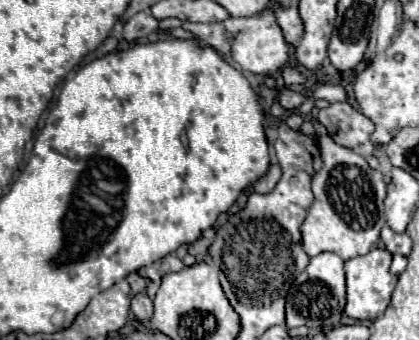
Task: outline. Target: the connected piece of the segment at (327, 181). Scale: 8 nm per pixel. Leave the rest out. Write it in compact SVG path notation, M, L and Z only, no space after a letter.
M330 136L320 142L322 168L312 176L314 204L302 224L302 246L308 256L320 252L336 252L342 260L350 260L368 254L378 246L380 230L386 224L382 218L382 206L386 198L384 176L370 168L364 156L350 148L338 146Z

